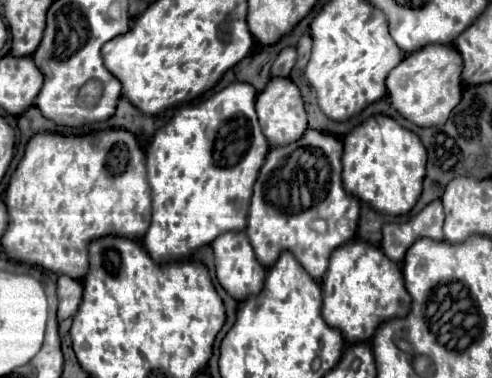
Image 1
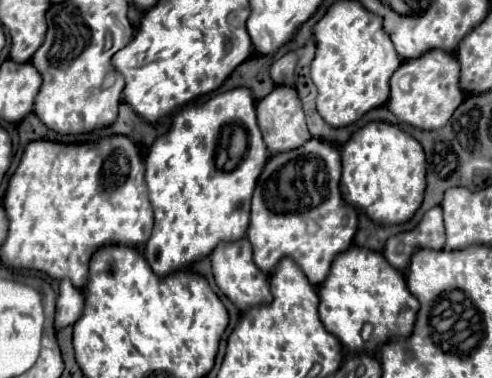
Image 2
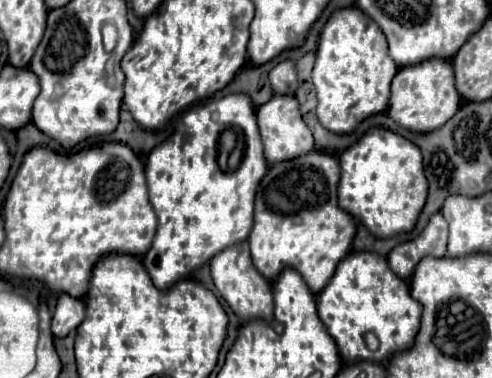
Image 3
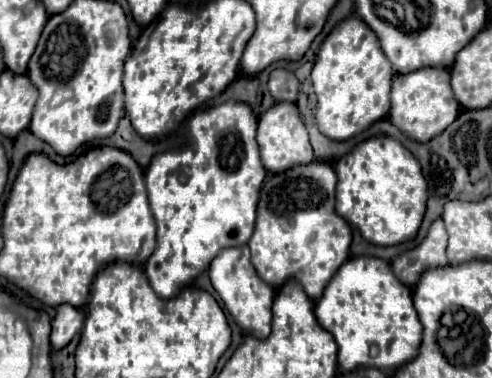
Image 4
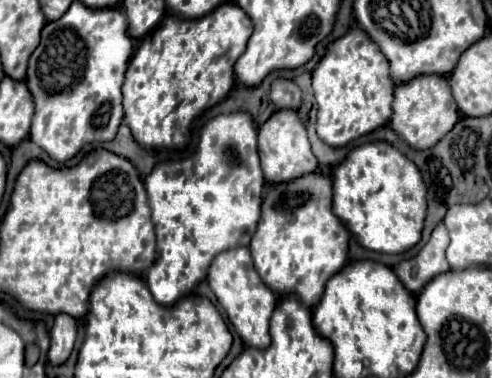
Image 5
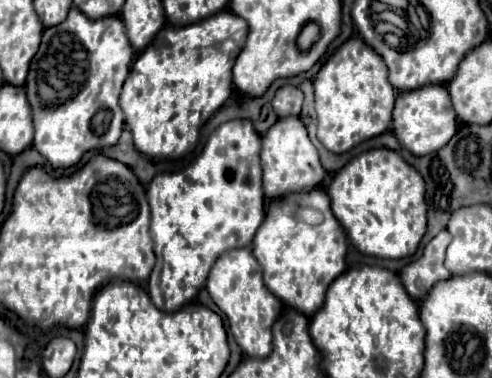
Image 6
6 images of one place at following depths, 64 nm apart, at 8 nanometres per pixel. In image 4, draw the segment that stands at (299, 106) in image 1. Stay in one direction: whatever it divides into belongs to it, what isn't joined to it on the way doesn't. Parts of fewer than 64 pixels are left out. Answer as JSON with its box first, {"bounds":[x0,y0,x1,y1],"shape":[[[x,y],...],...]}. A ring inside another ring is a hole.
{"bounds":[258,102,314,172],"shape":[[[274,102],[260,116],[260,120],[258,120],[258,146],[260,146],[262,164],[270,172],[282,172],[282,170],[292,168],[294,164],[306,164],[306,162],[314,160],[314,152],[312,152],[312,146],[310,146],[308,130],[306,130],[304,122],[298,116],[296,104]]]}

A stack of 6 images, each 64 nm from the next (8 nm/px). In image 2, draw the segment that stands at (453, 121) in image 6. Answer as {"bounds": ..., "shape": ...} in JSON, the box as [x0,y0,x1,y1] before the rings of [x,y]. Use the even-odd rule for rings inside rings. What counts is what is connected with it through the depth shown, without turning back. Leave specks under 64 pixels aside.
{"bounds":[388,52,464,128],"shape":[[[428,52],[428,56],[420,56],[420,60],[404,60],[390,78],[388,108],[400,122],[412,124],[416,128],[442,128],[464,100],[458,78],[460,62],[452,52]]]}

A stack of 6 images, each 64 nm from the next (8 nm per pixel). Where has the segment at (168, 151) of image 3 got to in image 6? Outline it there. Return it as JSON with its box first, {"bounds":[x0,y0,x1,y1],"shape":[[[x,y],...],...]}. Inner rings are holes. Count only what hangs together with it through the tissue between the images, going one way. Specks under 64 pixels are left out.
{"bounds":[148,120,264,312],"shape":[[[228,120],[212,130],[204,150],[178,172],[160,172],[148,184],[148,202],[152,212],[150,232],[154,238],[156,266],[148,278],[148,294],[158,310],[174,312],[192,302],[206,284],[216,258],[232,248],[252,244],[258,226],[264,220],[264,190],[260,184],[260,134],[250,120]]]}

